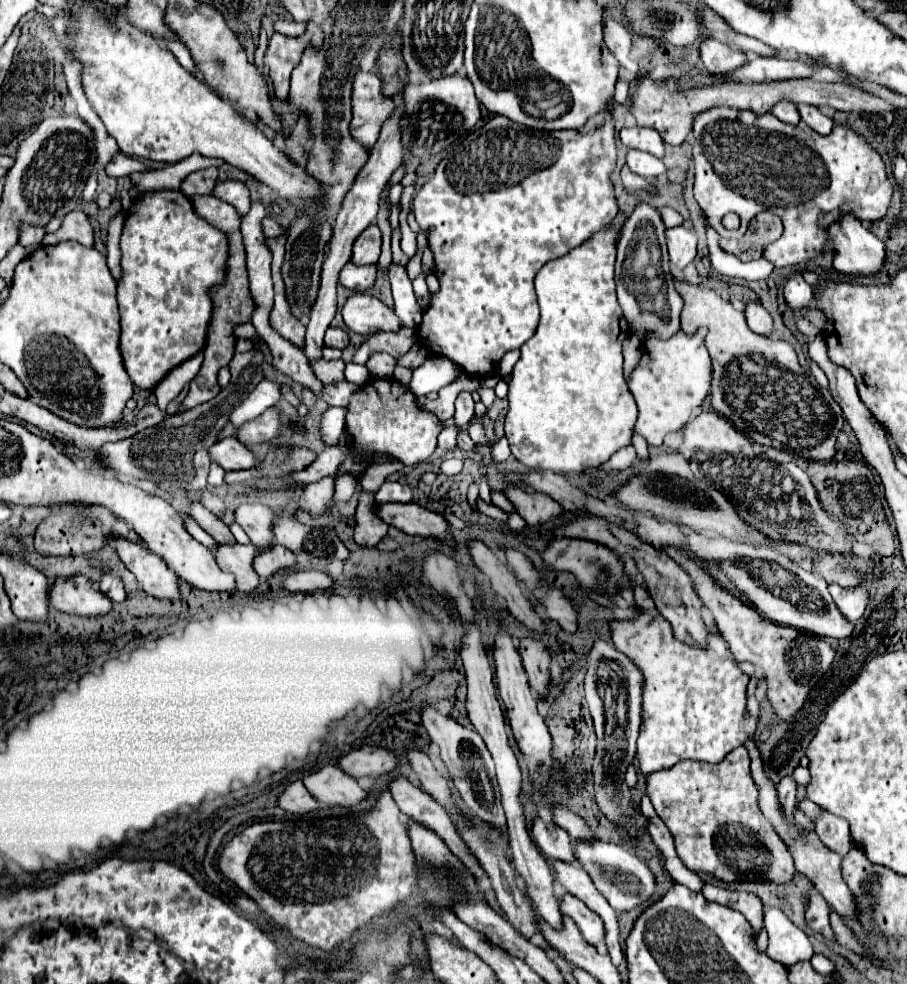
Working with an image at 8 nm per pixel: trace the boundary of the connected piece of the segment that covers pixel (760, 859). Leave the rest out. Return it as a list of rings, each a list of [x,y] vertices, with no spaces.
[[[746,747],[730,751],[716,765],[686,759],[652,773],[646,793],[670,829],[678,857],[690,871],[708,873],[726,883],[772,881],[786,885],[794,879],[796,869],[788,849],[758,809]]]

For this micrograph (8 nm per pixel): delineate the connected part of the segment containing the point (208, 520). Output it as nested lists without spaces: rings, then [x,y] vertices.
[[[192,501],[192,503],[190,503],[190,511],[192,511],[194,521],[196,521],[208,535],[212,535],[220,545],[232,545],[232,543],[236,543],[236,539],[234,539],[234,535],[230,533],[228,525],[226,525],[224,521],[216,519],[210,511],[206,511],[200,501]]]

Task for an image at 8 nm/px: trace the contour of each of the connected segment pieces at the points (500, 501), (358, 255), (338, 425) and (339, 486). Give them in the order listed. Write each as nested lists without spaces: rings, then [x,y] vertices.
[[[491,492],[491,500],[494,505],[500,507],[501,509],[504,509],[504,511],[508,513],[516,512],[512,503],[509,500],[507,500],[507,498],[501,492]]]
[[[370,225],[356,239],[352,249],[352,261],[356,265],[376,263],[380,257],[380,245],[382,245],[382,231],[378,229],[378,225]]]
[[[330,407],[322,415],[322,437],[328,445],[336,445],[346,423],[346,407]]]
[[[342,475],[338,481],[336,481],[336,487],[334,487],[334,499],[336,501],[346,501],[352,497],[354,493],[354,487],[356,487],[356,479],[352,475]]]

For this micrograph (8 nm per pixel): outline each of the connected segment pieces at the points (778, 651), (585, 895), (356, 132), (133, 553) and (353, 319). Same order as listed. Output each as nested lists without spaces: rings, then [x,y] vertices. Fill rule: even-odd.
[[[668,547],[668,549],[664,549],[664,553],[670,555],[676,563],[680,563],[688,571],[688,575],[694,581],[694,589],[696,589],[698,597],[712,611],[714,621],[716,621],[722,637],[730,645],[736,661],[748,661],[754,667],[762,669],[762,673],[766,677],[766,685],[768,685],[768,699],[770,699],[776,715],[780,719],[792,719],[794,713],[804,705],[808,691],[816,685],[820,675],[830,667],[830,661],[834,657],[830,643],[808,637],[800,631],[794,631],[792,627],[776,625],[776,623],[762,619],[752,607],[744,605],[734,595],[724,591],[720,585],[716,585],[712,581],[712,577],[684,551]]]
[[[554,861],[554,871],[556,871],[556,881],[574,897],[584,901],[592,911],[596,911],[606,925],[606,945],[608,953],[612,957],[612,963],[618,967],[624,961],[624,951],[620,943],[620,929],[618,929],[618,919],[616,911],[610,907],[610,903],[596,891],[592,879],[588,873],[576,865],[576,863],[564,863],[564,861]]]
[[[358,69],[352,79],[352,121],[350,135],[364,149],[370,149],[384,125],[394,113],[396,101],[382,93],[382,81],[376,73]]]
[[[114,539],[116,551],[124,565],[134,573],[140,589],[160,601],[178,601],[180,589],[178,589],[178,577],[174,571],[166,567],[166,563],[150,553],[146,547],[120,539]]]
[[[354,293],[348,305],[342,307],[344,325],[360,335],[374,335],[380,331],[400,331],[404,325],[394,309],[386,307],[374,295]]]

